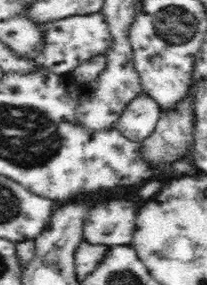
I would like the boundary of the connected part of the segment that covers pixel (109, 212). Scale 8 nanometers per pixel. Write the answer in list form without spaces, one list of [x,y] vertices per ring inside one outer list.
[[[106,198],[102,202],[95,202],[86,215],[86,224],[82,228],[84,241],[108,248],[130,245],[136,222],[136,204],[124,198]]]

